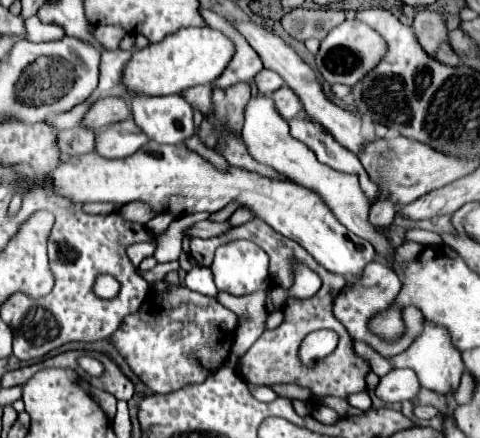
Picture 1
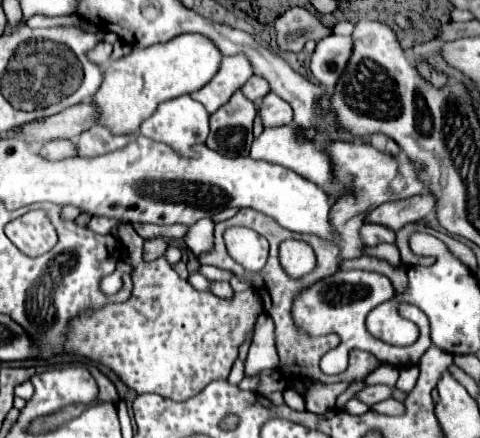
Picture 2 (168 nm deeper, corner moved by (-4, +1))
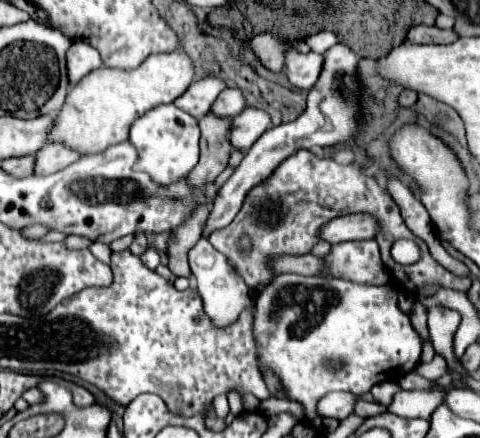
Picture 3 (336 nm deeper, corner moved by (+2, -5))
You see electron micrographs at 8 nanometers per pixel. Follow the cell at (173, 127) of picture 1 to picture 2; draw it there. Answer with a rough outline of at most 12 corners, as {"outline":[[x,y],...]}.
{"outline":[[190,96],[162,102],[140,134],[192,158],[208,112]]}

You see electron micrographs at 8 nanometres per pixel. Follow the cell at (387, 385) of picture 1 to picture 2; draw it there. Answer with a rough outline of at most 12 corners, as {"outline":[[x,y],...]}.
{"outline":[[366,386],[354,398],[372,406],[390,398],[390,386]]}

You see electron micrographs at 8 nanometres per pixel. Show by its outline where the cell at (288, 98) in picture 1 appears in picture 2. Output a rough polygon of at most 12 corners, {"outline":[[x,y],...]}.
{"outline":[[270,92],[258,104],[262,126],[292,124],[292,108]]}

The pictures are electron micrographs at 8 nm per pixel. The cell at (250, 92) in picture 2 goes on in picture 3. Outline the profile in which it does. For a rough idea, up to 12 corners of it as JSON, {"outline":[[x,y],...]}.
{"outline":[[226,88],[210,112],[238,116],[246,108],[240,88]]}

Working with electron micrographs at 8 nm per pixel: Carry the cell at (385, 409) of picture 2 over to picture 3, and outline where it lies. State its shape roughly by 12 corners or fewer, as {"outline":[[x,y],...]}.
{"outline":[[356,402],[358,416],[370,418],[386,412],[386,406],[376,402]]}

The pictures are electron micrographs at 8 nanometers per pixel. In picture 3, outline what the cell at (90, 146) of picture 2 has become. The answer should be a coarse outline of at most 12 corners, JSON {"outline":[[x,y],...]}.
{"outline":[[62,142],[36,154],[34,174],[58,172],[82,154]]}

